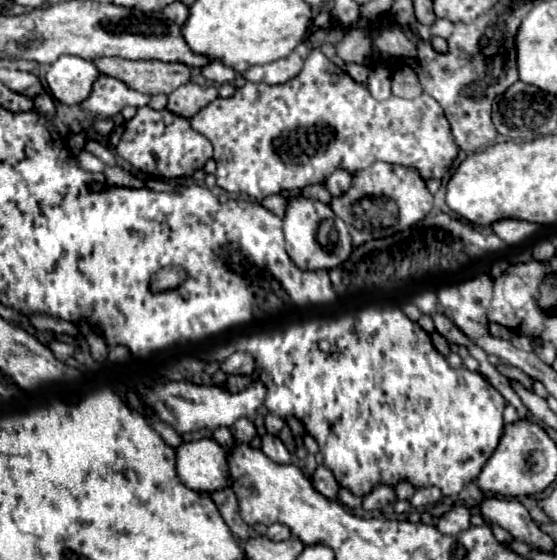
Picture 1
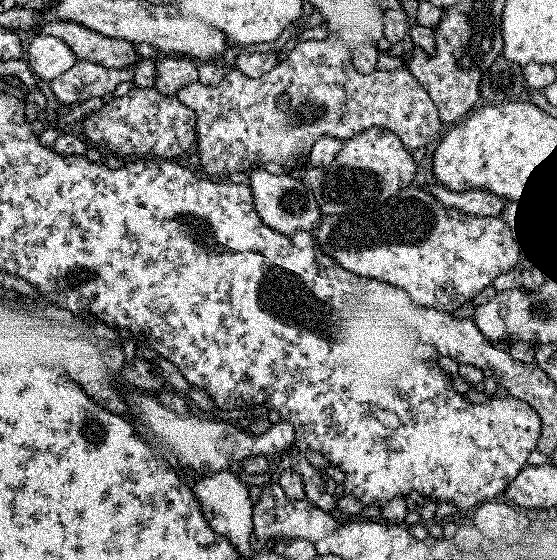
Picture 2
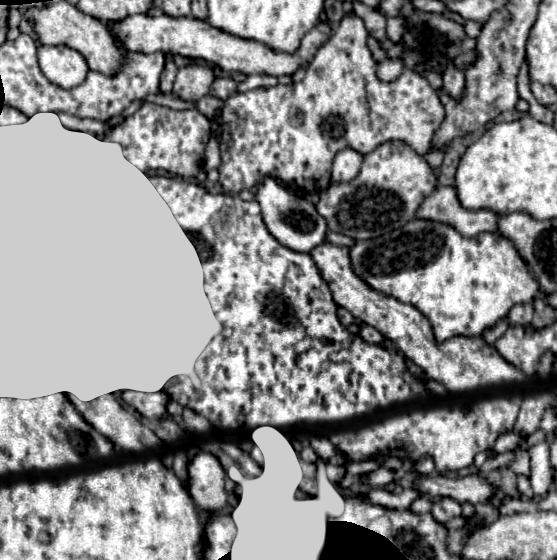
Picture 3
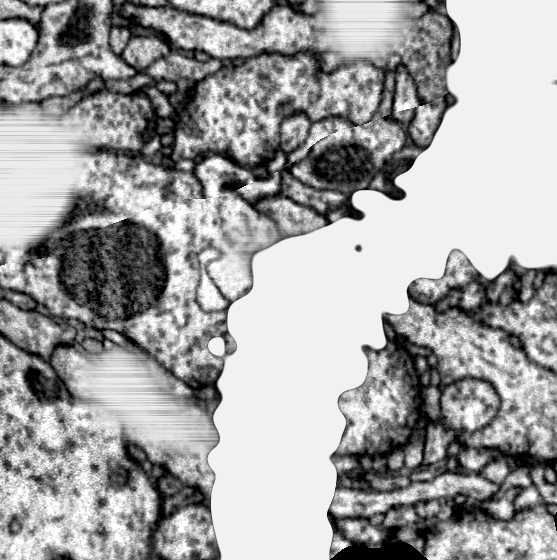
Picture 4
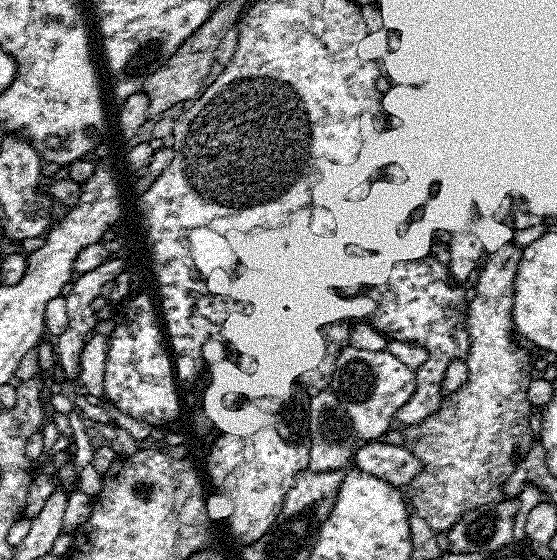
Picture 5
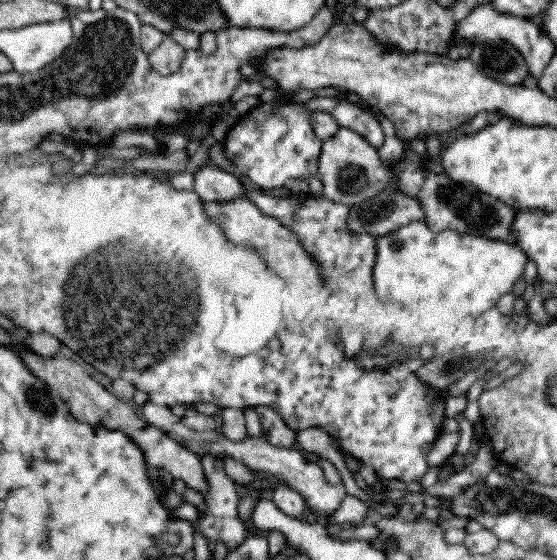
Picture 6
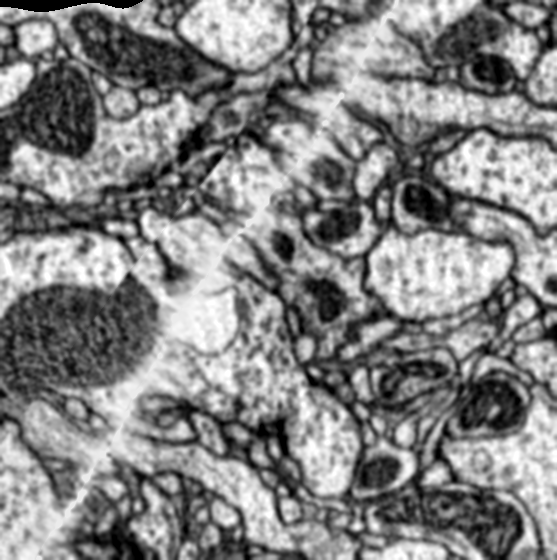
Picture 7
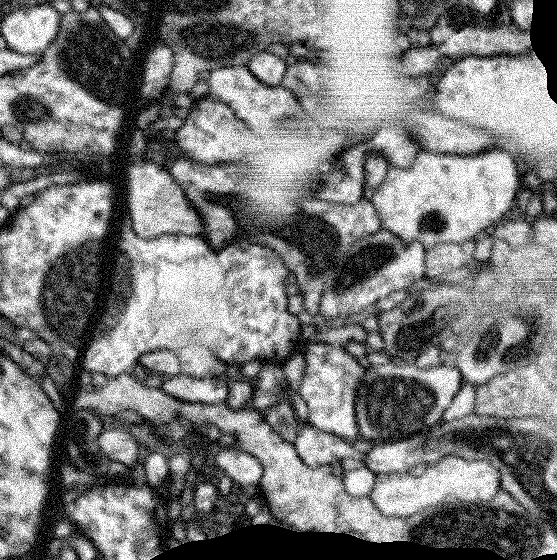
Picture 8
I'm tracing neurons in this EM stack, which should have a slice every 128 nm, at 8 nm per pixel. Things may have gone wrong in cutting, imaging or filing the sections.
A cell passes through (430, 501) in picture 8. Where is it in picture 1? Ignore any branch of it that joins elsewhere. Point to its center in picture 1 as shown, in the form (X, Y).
(459, 520)

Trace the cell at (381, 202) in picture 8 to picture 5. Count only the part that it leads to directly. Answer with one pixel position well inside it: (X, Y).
(251, 467)

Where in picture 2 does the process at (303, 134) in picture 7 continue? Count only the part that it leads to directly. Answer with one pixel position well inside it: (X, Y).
(326, 149)

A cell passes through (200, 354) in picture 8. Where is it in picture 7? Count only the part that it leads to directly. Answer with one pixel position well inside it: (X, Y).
(162, 404)

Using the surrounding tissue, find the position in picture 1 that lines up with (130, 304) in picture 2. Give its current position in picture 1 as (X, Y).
(127, 331)

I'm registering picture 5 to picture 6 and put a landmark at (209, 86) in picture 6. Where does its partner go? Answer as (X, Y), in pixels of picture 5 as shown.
(465, 241)

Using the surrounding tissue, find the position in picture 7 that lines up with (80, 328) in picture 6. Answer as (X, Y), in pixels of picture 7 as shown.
(16, 367)

